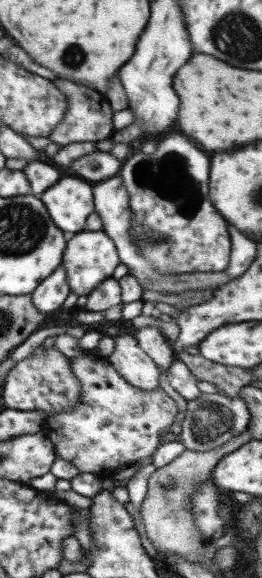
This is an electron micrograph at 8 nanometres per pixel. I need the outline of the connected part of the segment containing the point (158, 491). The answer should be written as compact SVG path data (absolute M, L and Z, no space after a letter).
M219 447L209 451L195 452L183 450L173 461L160 468L154 468L146 483L145 499L140 503L140 513L146 536L153 549L159 552L176 553L198 557L207 541L202 541L201 532L197 529L191 511L189 496L195 488L211 479L215 464L221 459Z

